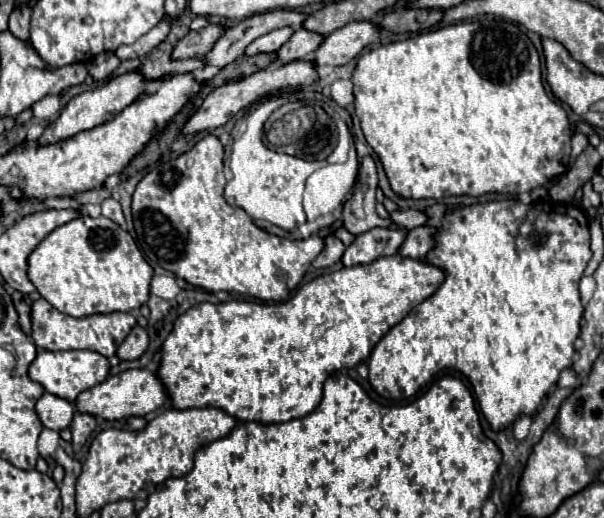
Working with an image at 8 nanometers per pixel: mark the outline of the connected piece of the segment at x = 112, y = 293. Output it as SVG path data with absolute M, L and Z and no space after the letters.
M78 217L66 225L56 227L48 233L40 245L28 257L28 279L36 291L54 305L60 313L70 317L88 317L94 313L114 313L132 311L148 301L152 267L144 261L130 233L106 217Z

